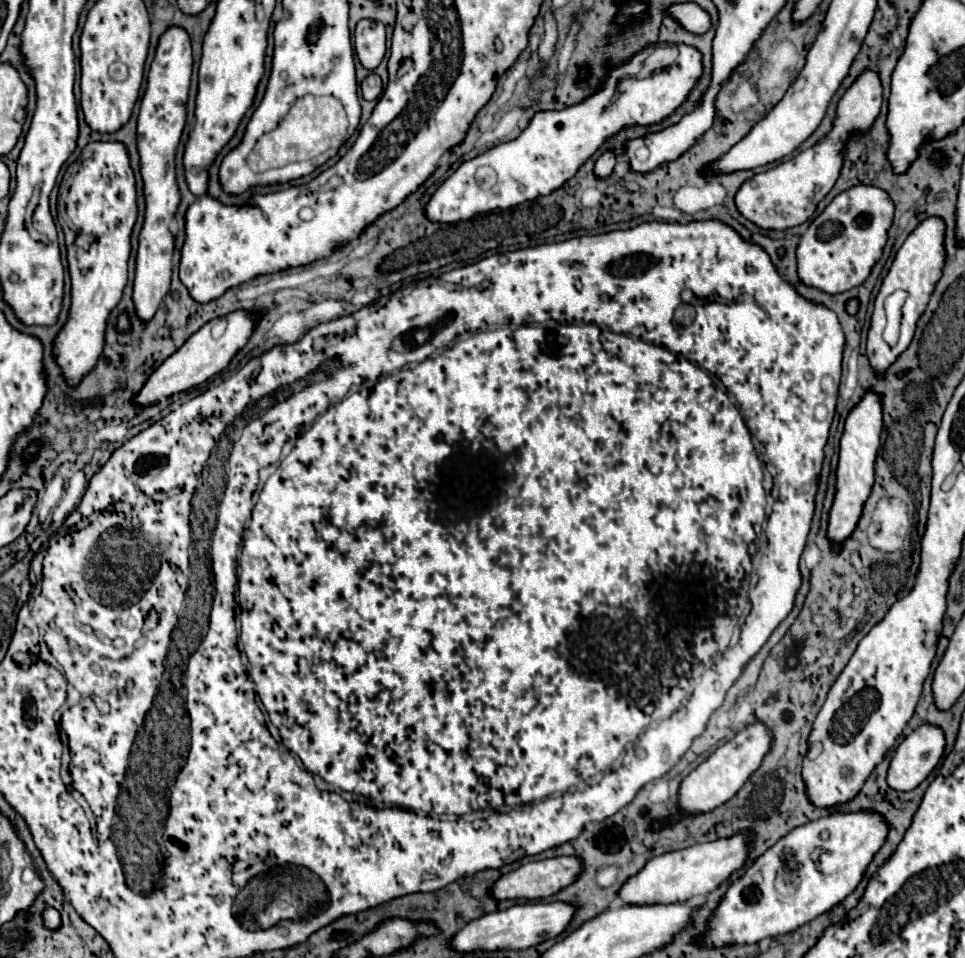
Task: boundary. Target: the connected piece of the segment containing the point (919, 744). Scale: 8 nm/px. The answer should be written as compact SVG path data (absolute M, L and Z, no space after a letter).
M931 724L919 726L897 746L889 764L887 784L897 792L915 790L937 766L943 750L943 730Z

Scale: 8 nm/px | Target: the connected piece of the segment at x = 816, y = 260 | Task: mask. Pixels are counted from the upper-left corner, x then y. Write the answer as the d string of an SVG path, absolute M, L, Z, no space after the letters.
M855 186L831 200L831 204L809 224L807 232L801 236L797 246L797 274L805 286L819 288L827 294L841 294L863 284L873 268L873 264L881 258L883 246L887 242L887 230L893 220L893 200L887 192L875 186Z

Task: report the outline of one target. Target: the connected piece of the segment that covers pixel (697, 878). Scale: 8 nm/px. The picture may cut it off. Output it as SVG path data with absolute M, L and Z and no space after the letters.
M741 832L739 836L733 838L695 844L685 850L675 850L655 856L647 860L647 864L619 888L617 896L621 898L623 904L629 906L675 904L675 902L689 902L695 896L705 896L745 864L749 842L751 842L751 832Z

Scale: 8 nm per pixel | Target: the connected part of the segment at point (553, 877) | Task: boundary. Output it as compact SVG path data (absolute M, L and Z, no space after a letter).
M555 856L555 858L547 858L547 860L539 860L539 862L527 862L521 868L503 874L497 882L491 884L489 894L495 900L539 900L539 898L549 898L553 894L557 894L561 888L565 888L567 884L575 882L575 876L579 876L579 872L583 870L583 864L577 856Z

